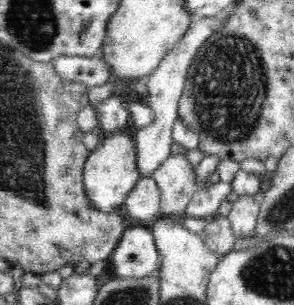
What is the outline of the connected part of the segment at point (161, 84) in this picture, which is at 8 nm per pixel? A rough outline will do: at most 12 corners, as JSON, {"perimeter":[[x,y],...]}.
{"perimeter":[[227,17],[193,19],[146,78],[154,121],[137,128],[141,177],[170,157],[186,75]]}

